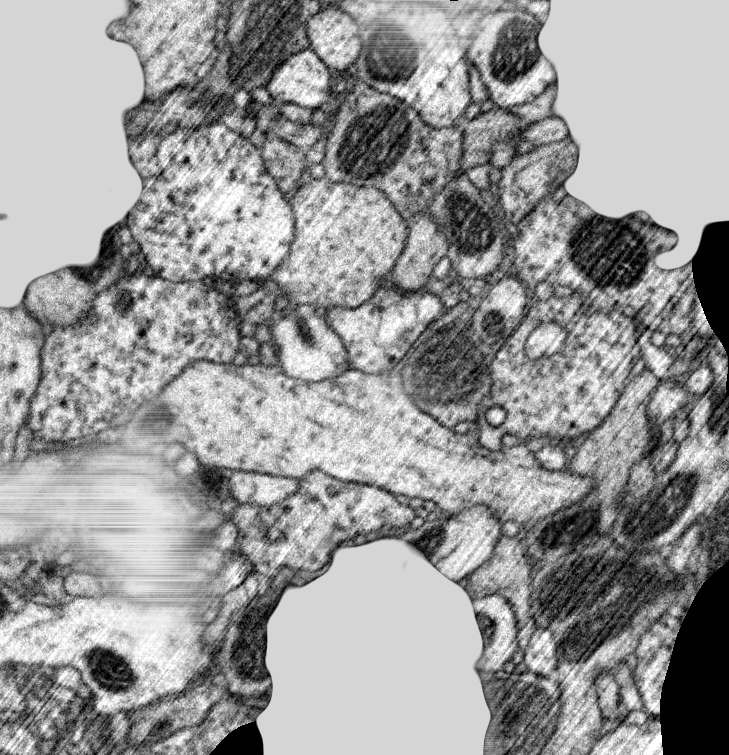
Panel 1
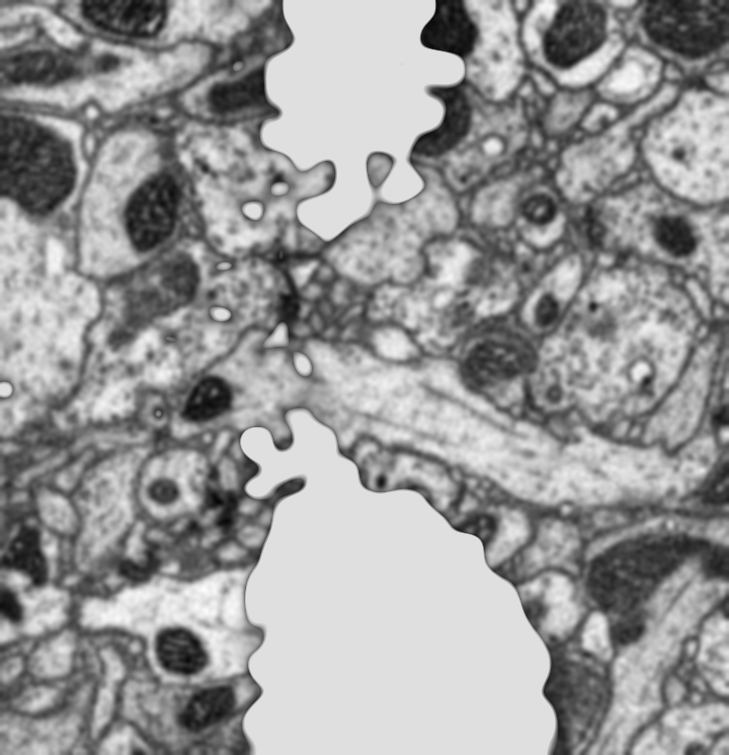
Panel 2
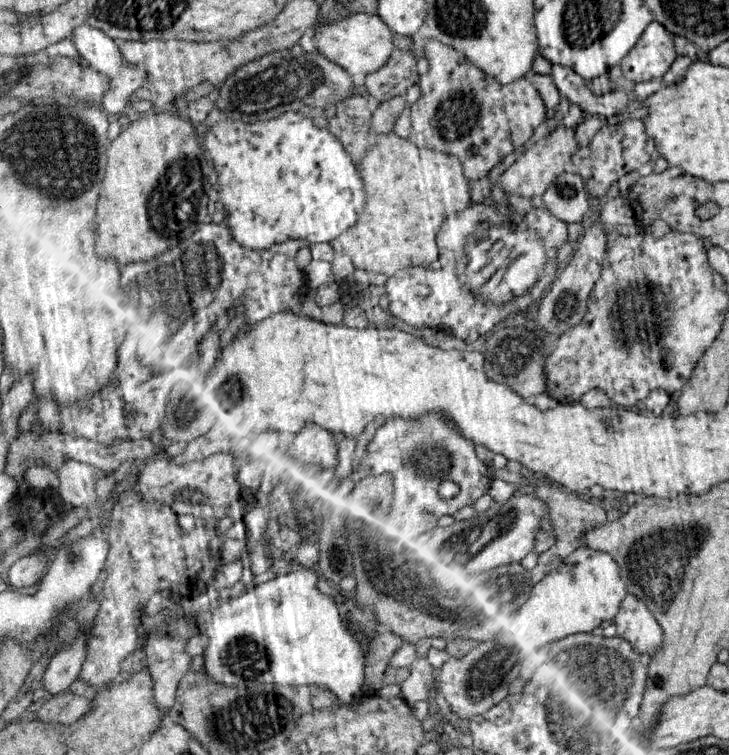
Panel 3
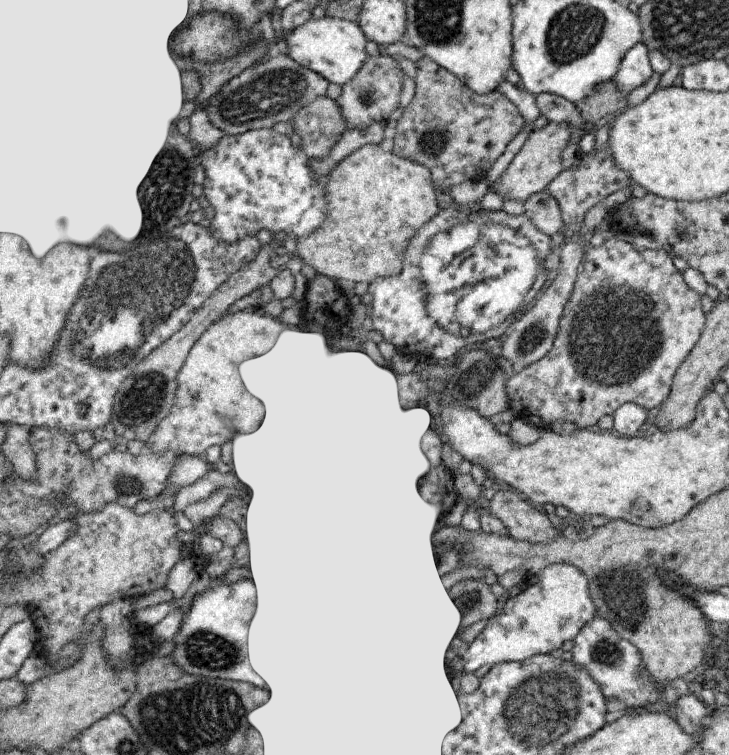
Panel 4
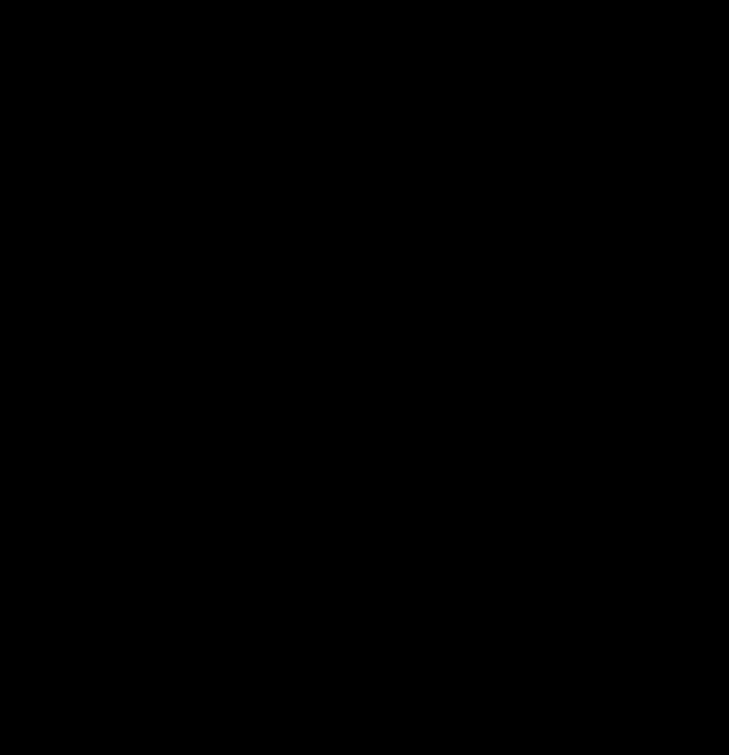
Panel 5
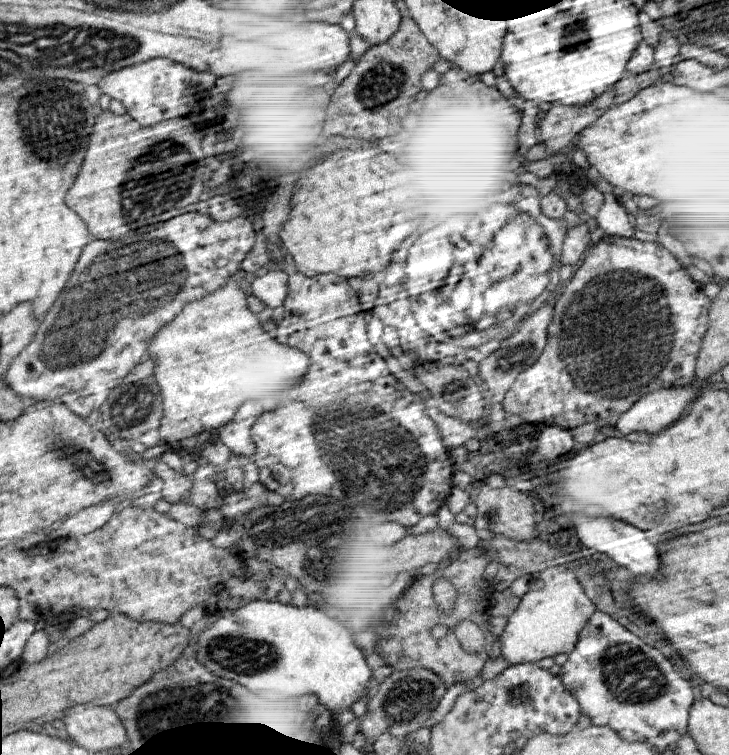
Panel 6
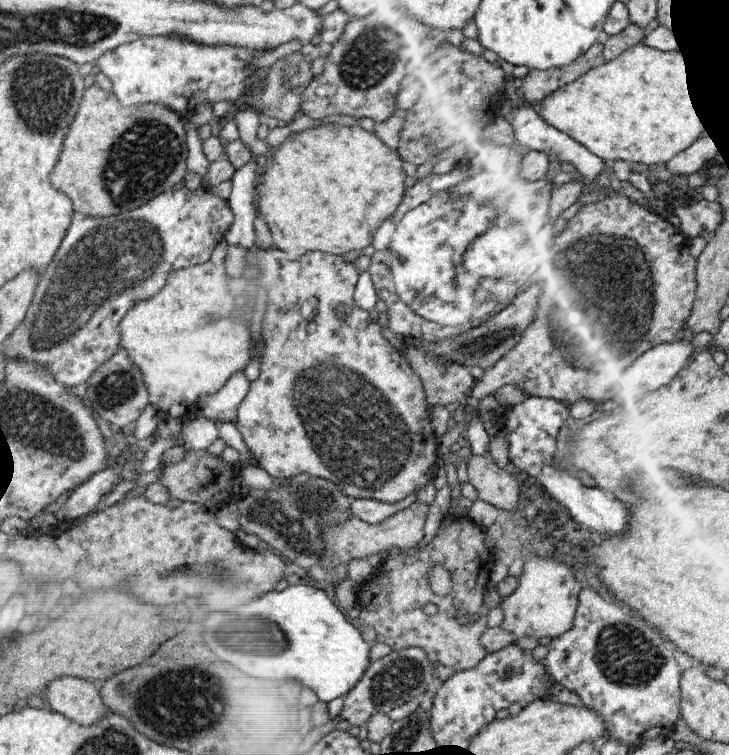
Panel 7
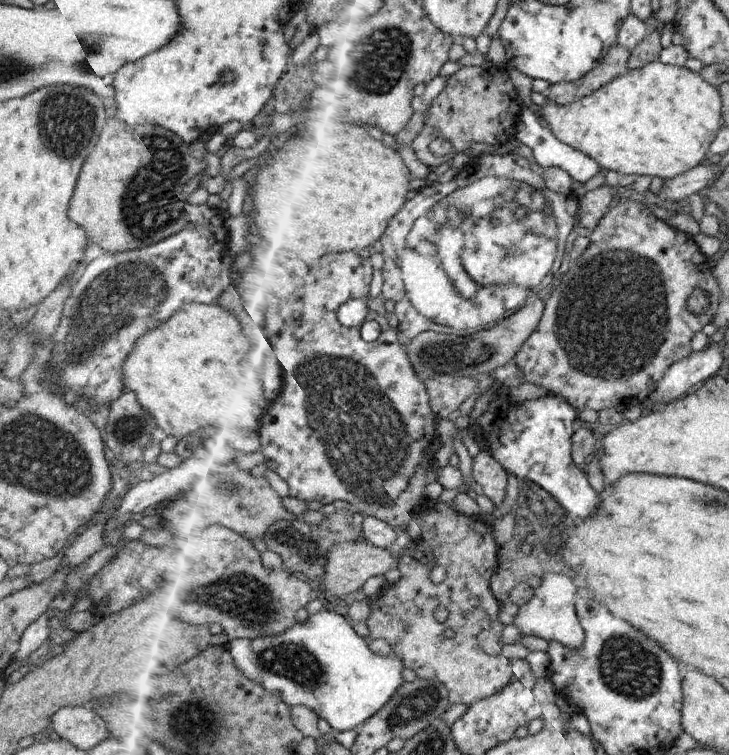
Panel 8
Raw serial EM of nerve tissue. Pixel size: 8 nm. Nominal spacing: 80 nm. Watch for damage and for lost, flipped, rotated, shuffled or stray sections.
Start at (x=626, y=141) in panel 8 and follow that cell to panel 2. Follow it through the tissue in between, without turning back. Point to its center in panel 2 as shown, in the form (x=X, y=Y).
(x=709, y=148)

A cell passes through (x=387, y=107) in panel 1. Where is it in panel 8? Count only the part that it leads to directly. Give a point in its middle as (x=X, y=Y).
(x=481, y=106)

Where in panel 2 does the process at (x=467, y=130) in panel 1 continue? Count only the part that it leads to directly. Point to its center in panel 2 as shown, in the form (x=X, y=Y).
(x=563, y=113)

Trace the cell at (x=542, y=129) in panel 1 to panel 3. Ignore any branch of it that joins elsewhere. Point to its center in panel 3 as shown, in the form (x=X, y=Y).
(x=573, y=87)

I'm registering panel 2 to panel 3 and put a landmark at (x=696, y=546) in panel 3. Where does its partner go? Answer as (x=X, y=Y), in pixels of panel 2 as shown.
(x=661, y=568)

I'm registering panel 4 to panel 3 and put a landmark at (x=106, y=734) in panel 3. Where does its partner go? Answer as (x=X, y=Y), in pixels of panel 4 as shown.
(x=52, y=723)

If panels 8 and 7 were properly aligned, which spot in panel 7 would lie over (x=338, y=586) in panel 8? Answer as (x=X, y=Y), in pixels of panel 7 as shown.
(x=319, y=562)

